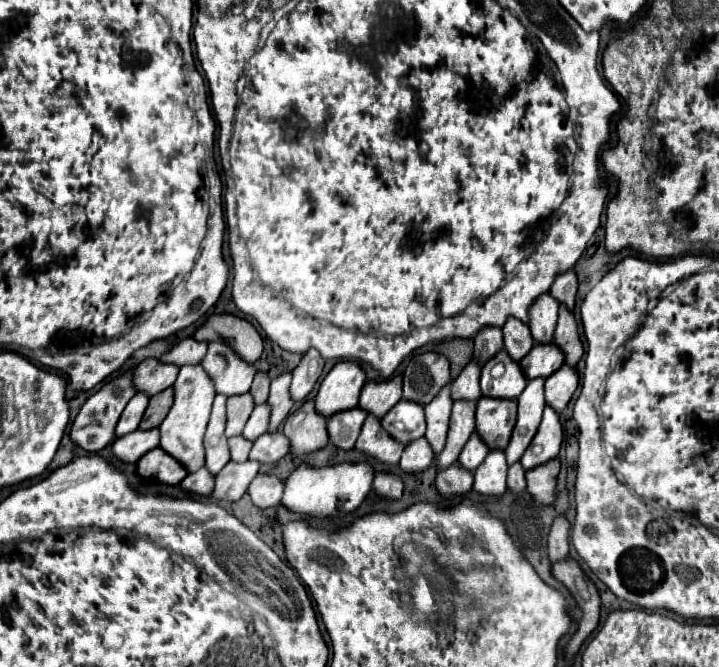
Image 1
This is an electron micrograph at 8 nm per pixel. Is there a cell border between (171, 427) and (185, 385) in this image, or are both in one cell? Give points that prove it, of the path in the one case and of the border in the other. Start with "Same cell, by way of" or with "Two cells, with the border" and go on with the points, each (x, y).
Same cell, by way of (179, 406)

